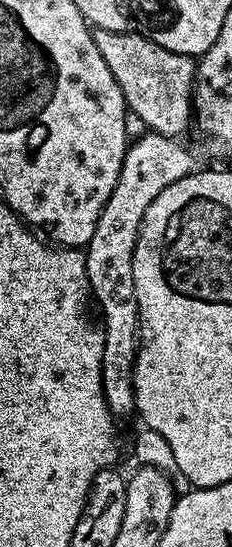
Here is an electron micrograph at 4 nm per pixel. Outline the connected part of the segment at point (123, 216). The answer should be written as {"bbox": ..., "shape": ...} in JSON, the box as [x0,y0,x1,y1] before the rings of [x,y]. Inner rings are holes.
{"bbox":[85,132,202,416],"shape":[[[153,132],[135,137],[127,145],[112,196],[108,196],[108,204],[104,204],[100,220],[96,220],[96,232],[92,232],[92,240],[85,247],[90,293],[96,306],[98,302],[102,309],[101,321],[104,323],[102,391],[106,407],[115,416],[135,413],[134,361],[140,345],[140,323],[136,288],[132,284],[132,252],[136,248],[144,212],[148,212],[148,204],[152,204],[168,184],[194,173],[202,165],[201,156],[178,138],[166,138]]]}

